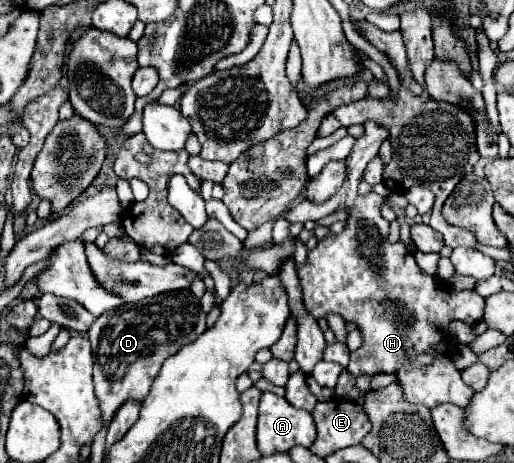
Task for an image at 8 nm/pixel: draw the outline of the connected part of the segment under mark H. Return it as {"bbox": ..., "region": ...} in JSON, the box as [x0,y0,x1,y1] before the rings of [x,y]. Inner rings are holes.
{"bbox":[285,122,485,408],"region":[[[365,122],[365,134],[355,140],[351,154],[345,160],[347,176],[339,192],[319,206],[313,202],[301,202],[285,214],[291,224],[304,224],[310,219],[328,216],[337,208],[349,208],[351,212],[345,222],[347,226],[339,236],[325,236],[317,248],[311,250],[305,264],[297,264],[299,286],[303,290],[301,300],[315,320],[327,318],[327,314],[339,314],[346,323],[354,322],[359,326],[363,334],[363,346],[351,354],[351,366],[347,368],[353,376],[397,372],[397,382],[403,386],[405,398],[409,402],[425,404],[429,408],[449,402],[467,408],[475,390],[461,380],[461,374],[449,356],[433,352],[431,344],[445,338],[443,330],[447,330],[447,324],[453,320],[453,316],[459,316],[461,322],[477,322],[483,318],[485,300],[475,290],[449,294],[447,288],[437,288],[433,276],[419,272],[413,254],[403,256],[403,250],[407,248],[401,242],[387,242],[389,222],[379,214],[379,208],[385,202],[383,196],[357,194],[357,184],[361,182],[367,162],[377,156],[379,146],[387,138],[389,130],[385,126],[379,126],[377,122]],[[419,352],[433,354],[435,362],[425,368],[413,368],[411,362]]]}

